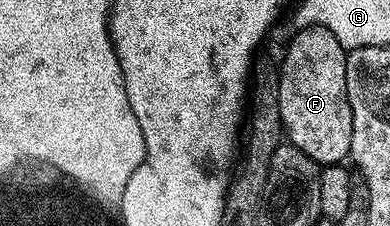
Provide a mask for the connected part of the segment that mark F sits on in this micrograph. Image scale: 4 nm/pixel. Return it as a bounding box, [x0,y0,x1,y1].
[278,24,351,166]

